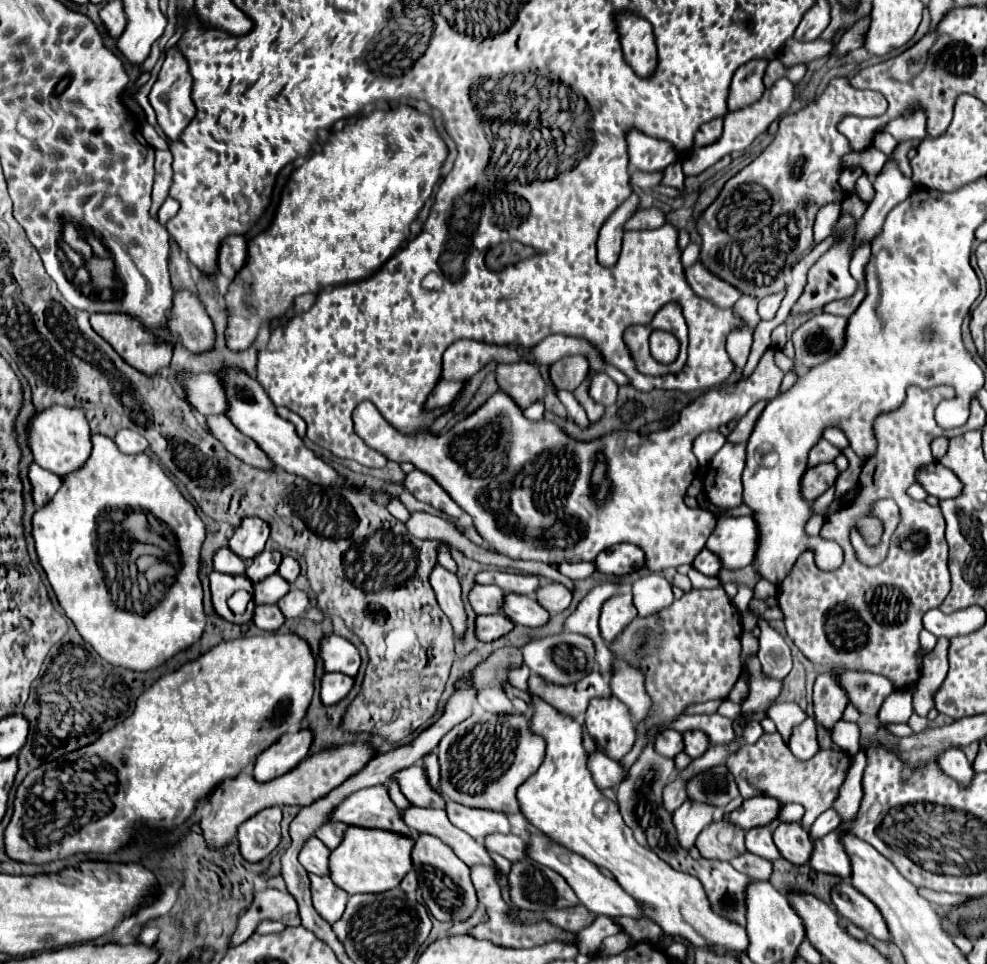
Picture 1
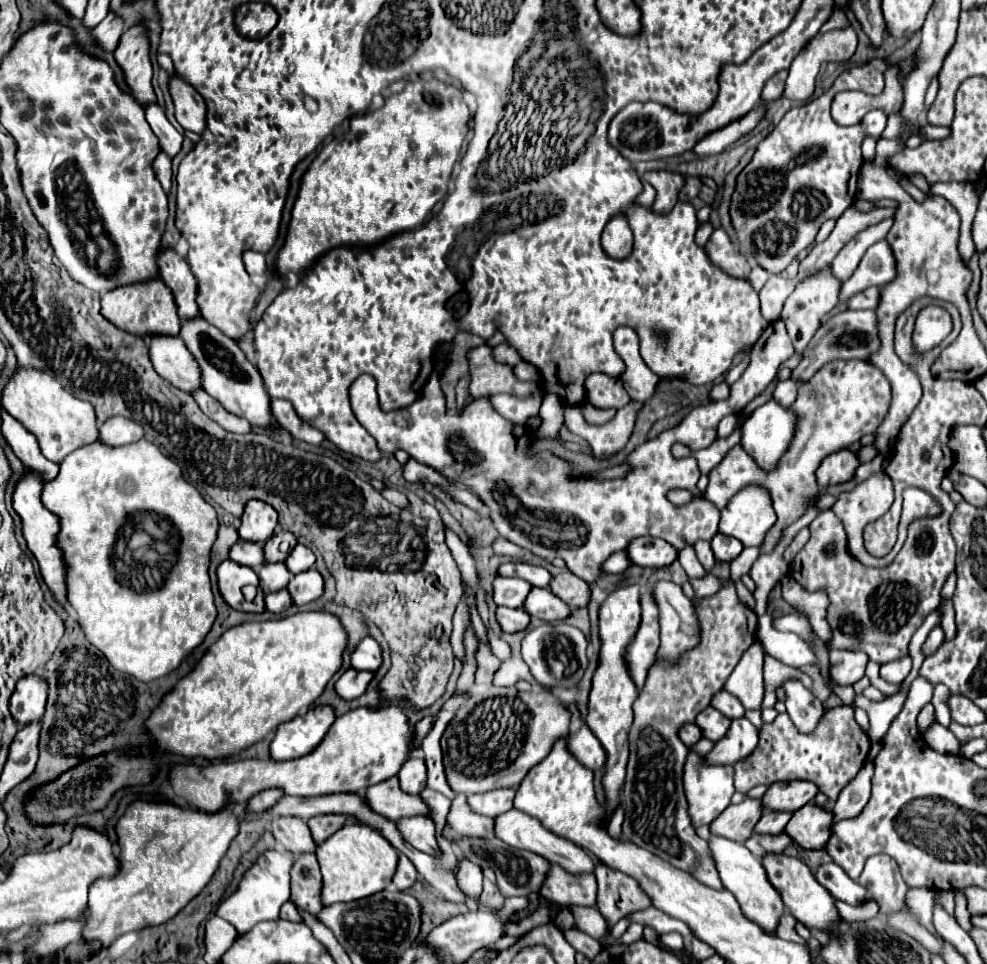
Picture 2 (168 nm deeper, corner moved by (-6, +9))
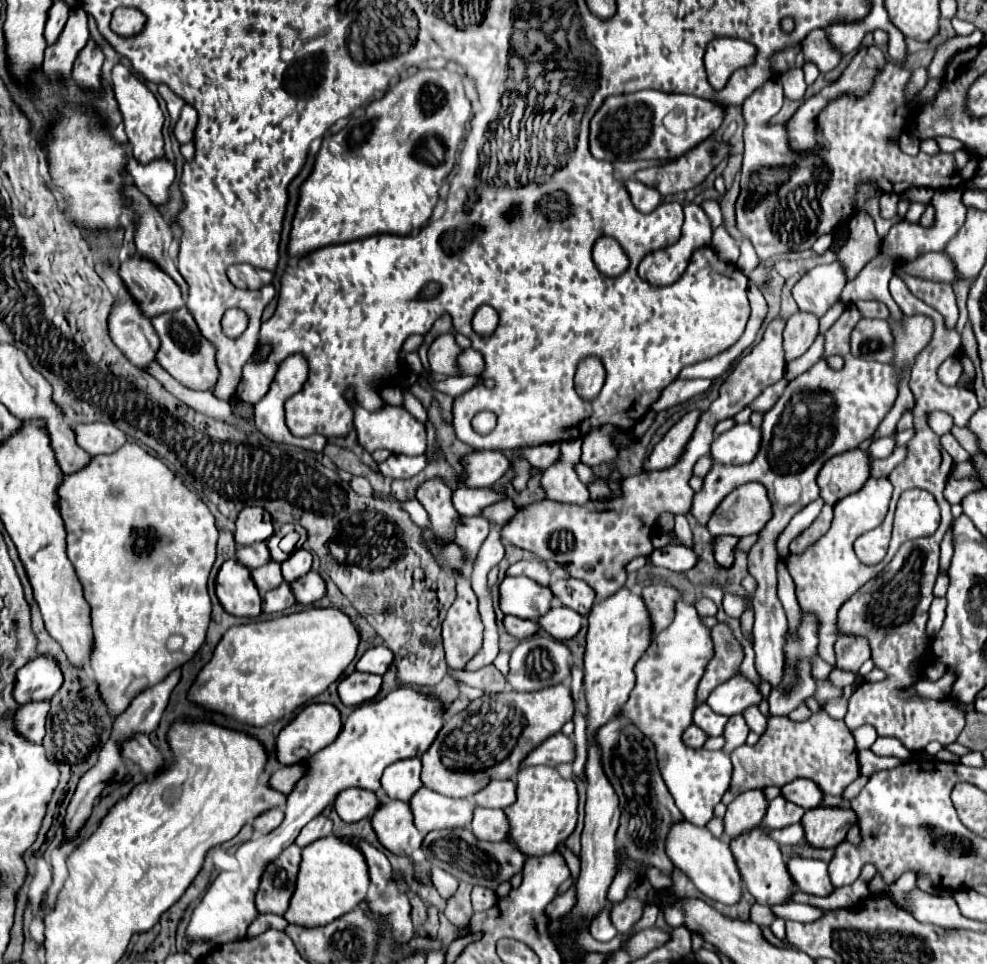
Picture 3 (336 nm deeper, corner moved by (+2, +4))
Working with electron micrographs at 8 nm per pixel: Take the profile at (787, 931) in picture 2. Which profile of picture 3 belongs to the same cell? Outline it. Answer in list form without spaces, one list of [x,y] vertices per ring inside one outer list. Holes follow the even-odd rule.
[[[754,904],[754,906],[752,906],[750,918],[752,918],[752,922],[758,924],[758,926],[770,926],[770,924],[776,920],[774,912],[772,912],[768,906],[762,906],[762,904]]]

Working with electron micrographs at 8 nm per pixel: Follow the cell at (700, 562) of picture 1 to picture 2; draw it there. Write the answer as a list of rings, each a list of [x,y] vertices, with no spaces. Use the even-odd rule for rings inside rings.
[[[716,533],[714,539],[712,539],[712,551],[714,551],[714,557],[720,559],[720,561],[732,561],[740,555],[740,551],[744,549],[744,545],[734,539],[734,537],[726,537],[724,533]]]

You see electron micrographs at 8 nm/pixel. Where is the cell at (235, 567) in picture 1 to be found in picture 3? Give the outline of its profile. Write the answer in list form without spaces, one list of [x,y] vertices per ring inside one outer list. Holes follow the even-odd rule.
[[[258,542],[258,544],[252,544],[252,546],[240,546],[238,552],[236,552],[236,558],[246,568],[254,570],[254,568],[260,568],[266,562],[270,562],[270,552],[266,548],[266,542]]]

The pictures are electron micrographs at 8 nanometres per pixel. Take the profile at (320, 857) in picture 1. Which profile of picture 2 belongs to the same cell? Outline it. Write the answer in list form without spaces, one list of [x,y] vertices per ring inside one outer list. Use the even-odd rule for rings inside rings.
[[[278,817],[272,821],[272,835],[278,843],[282,843],[288,851],[300,855],[304,851],[314,853],[316,843],[310,837],[310,829],[306,821],[298,817]]]

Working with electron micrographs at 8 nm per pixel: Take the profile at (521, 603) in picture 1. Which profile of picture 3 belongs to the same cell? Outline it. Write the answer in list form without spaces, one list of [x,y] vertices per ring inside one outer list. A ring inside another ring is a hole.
[[[552,606],[544,616],[540,616],[536,620],[550,636],[558,638],[558,640],[568,640],[572,638],[580,626],[582,626],[582,616],[576,614],[570,608],[564,606]]]

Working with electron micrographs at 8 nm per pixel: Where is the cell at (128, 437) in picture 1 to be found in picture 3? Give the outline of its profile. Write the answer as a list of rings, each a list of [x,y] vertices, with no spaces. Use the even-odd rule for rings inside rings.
[[[106,422],[78,424],[78,426],[74,426],[74,432],[78,438],[78,446],[82,446],[90,456],[112,454],[128,442],[128,438],[122,430],[118,430],[114,424],[106,424]]]

